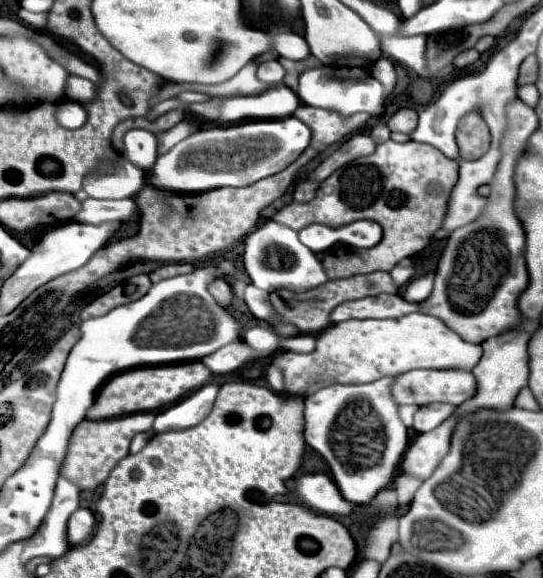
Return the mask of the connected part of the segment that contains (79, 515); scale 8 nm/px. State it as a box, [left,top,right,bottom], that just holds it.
[66,509,94,547]

